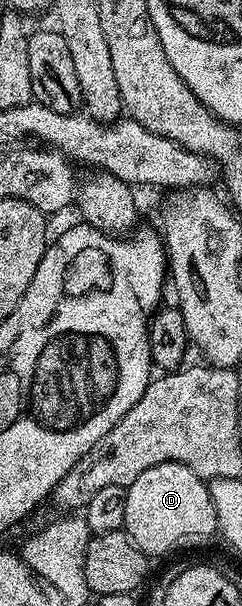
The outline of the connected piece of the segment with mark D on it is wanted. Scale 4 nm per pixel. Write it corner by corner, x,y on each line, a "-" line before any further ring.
180,463
153,465
153,469
145,469
126,489
123,530
147,556
167,555
186,539
216,534
219,522
211,492
193,469

